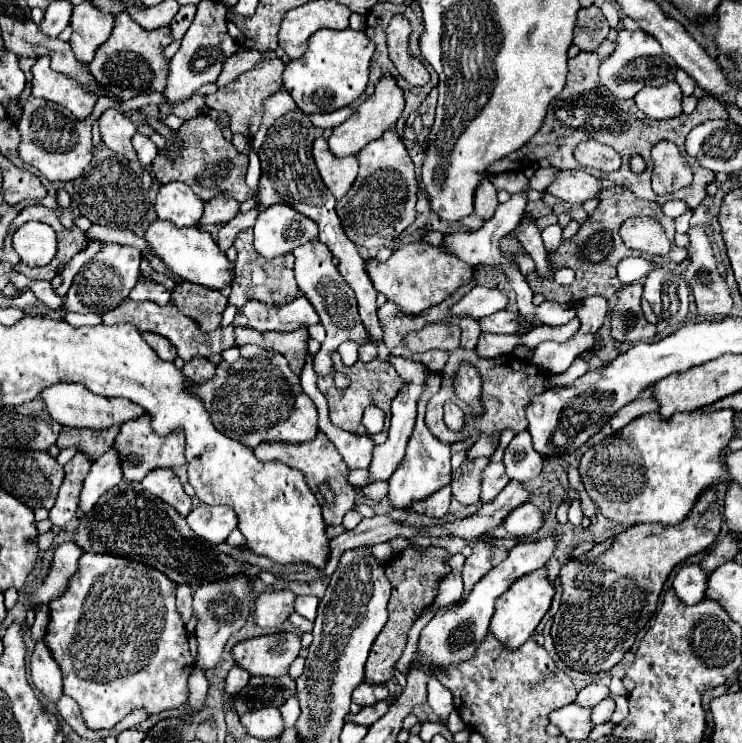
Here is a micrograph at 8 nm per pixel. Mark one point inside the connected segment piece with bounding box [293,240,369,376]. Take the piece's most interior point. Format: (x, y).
(317, 276)

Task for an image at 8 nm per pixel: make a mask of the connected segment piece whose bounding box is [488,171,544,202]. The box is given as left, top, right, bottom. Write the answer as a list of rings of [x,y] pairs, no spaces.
[[[504,172],[489,175],[488,179],[493,183],[497,190],[506,190],[510,194],[526,193],[528,201],[541,200],[542,192],[531,189],[528,186],[528,178],[523,172]]]

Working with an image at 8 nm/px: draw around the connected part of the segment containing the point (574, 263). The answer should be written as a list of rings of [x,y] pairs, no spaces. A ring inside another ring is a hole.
[[[611,186],[611,188],[605,188],[601,194],[599,194],[599,208],[597,212],[585,220],[585,224],[581,224],[579,232],[573,236],[571,242],[563,240],[561,248],[557,254],[549,256],[549,262],[551,262],[551,268],[555,270],[557,266],[567,266],[567,268],[573,268],[577,278],[571,286],[559,286],[555,284],[553,280],[547,280],[547,282],[541,282],[537,278],[537,274],[531,274],[529,276],[529,286],[533,292],[541,292],[545,296],[545,300],[551,300],[551,302],[559,302],[559,304],[571,304],[571,306],[577,306],[579,300],[585,300],[593,294],[601,294],[605,298],[611,298],[613,294],[617,294],[621,290],[621,282],[617,278],[617,264],[623,260],[623,258],[629,258],[629,256],[637,256],[637,252],[629,250],[621,236],[619,236],[619,226],[629,218],[629,216],[655,216],[660,224],[664,227],[667,237],[672,241],[672,248],[667,255],[670,261],[674,263],[682,263],[687,258],[687,250],[683,247],[679,247],[674,243],[674,237],[676,234],[674,219],[669,218],[663,214],[661,205],[657,202],[647,202],[643,198],[635,198],[635,194],[631,194],[629,190],[623,190],[621,186]]]

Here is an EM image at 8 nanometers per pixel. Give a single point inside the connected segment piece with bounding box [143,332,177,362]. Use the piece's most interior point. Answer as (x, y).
(162, 346)

